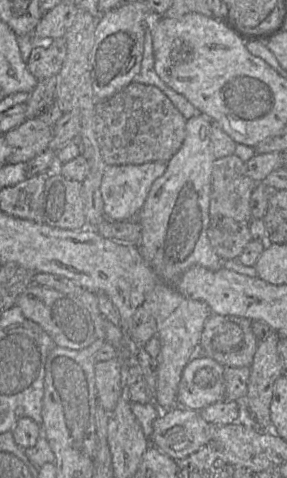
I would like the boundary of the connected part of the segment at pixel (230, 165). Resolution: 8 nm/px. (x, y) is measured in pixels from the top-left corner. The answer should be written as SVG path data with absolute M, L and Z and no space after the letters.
M237 155L216 158L211 175L210 218L230 217L249 223L251 194L257 184L249 176L246 162Z

